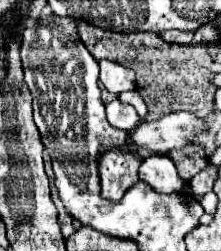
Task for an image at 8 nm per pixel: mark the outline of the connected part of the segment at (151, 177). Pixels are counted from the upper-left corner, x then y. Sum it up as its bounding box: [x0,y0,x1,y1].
[140,155,184,193]

